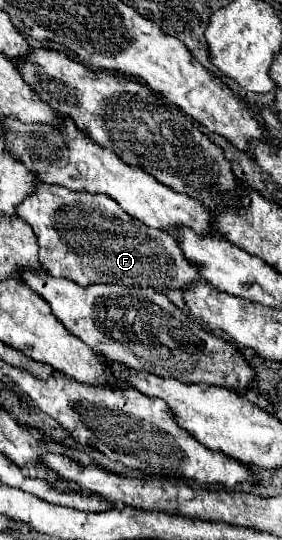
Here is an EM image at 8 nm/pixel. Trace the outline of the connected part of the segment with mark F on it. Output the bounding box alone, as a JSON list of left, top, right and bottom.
[17,183,201,291]

